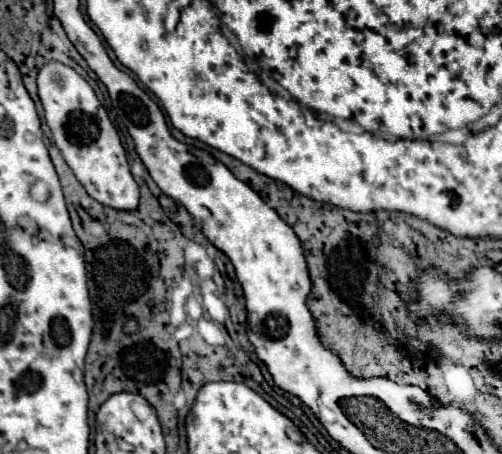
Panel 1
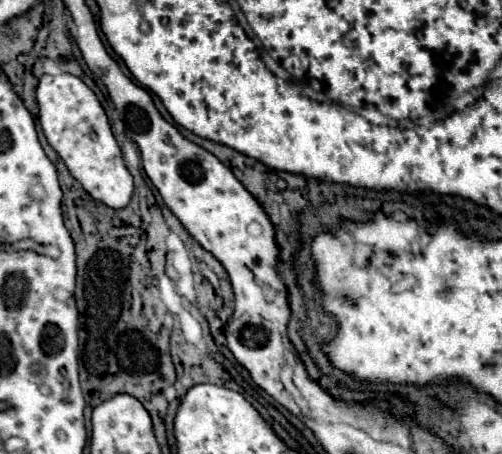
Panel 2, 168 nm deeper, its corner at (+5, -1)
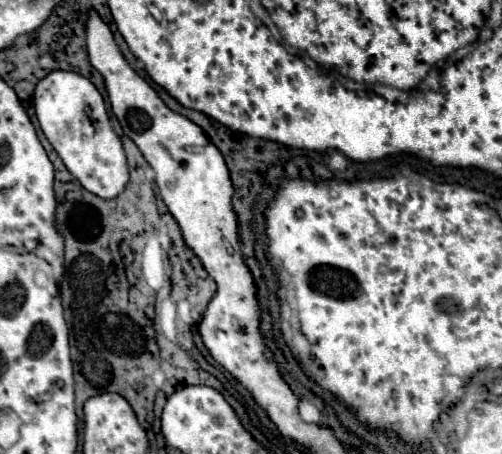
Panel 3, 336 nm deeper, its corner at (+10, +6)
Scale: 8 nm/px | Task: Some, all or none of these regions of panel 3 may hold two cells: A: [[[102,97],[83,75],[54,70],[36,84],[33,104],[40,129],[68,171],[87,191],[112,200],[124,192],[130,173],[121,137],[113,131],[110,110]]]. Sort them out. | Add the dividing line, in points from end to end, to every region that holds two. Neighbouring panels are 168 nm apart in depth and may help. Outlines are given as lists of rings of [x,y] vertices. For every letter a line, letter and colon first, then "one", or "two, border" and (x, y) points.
A: one

